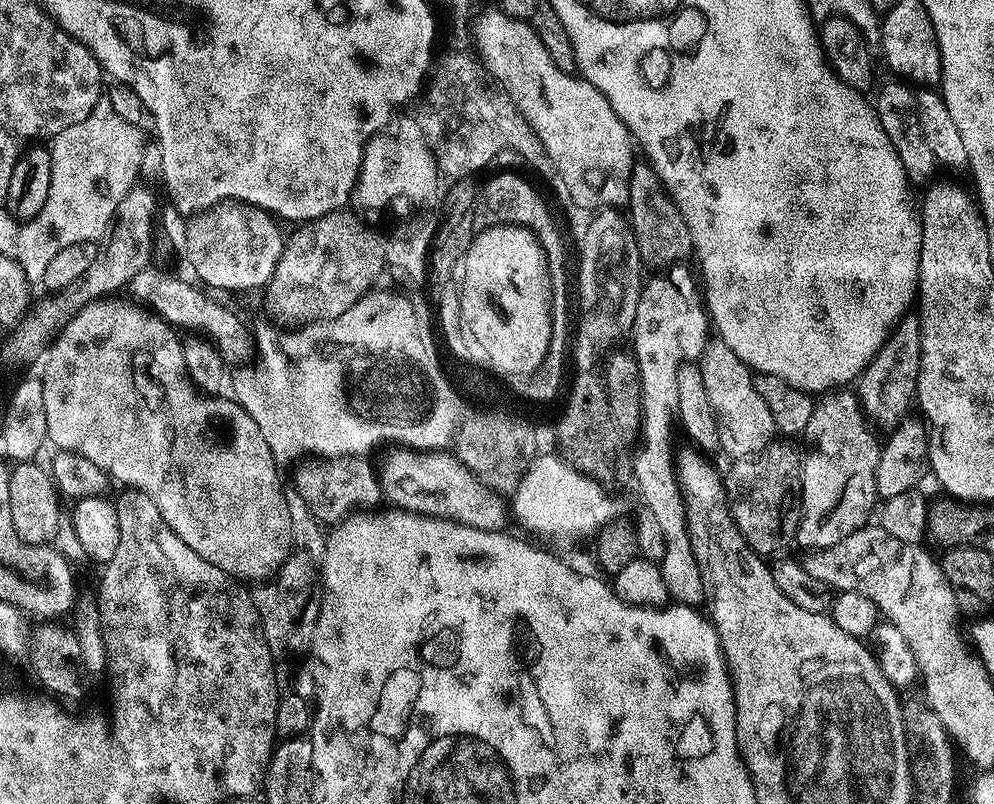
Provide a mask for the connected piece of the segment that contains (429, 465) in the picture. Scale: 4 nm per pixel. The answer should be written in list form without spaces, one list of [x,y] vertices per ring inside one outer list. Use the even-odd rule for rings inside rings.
[[[400,446],[395,449],[397,452],[392,452],[388,457],[384,460],[384,465],[381,468],[378,468],[378,479],[380,481],[380,487],[382,489],[383,495],[385,497],[388,496],[393,500],[395,507],[397,509],[406,511],[406,512],[420,512],[424,516],[433,516],[434,518],[438,518],[439,520],[453,520],[456,524],[465,524],[466,526],[470,526],[471,528],[478,528],[480,530],[486,530],[487,532],[494,532],[505,527],[504,523],[507,522],[508,516],[510,520],[510,508],[506,503],[506,500],[503,500],[502,497],[499,496],[496,492],[491,492],[490,489],[487,488],[485,481],[481,479],[481,477],[477,476],[472,469],[467,468],[462,461],[457,460],[455,455],[451,451],[448,450],[413,450],[407,446]]]

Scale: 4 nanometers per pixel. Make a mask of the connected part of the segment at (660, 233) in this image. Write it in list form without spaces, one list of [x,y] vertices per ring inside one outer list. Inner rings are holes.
[[[647,162],[633,163],[626,212],[631,219],[632,229],[636,232],[640,256],[645,265],[652,267],[653,264],[656,270],[664,270],[677,262],[684,262],[680,260],[693,255],[694,249],[690,230],[686,226],[686,218],[682,218],[678,206],[664,189],[664,183]]]

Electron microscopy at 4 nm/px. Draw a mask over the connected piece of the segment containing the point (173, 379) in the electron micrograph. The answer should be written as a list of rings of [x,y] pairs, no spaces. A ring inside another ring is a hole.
[[[112,302],[88,304],[72,319],[71,323],[64,327],[63,332],[55,337],[47,351],[48,361],[44,364],[44,372],[42,371],[42,403],[46,406],[46,430],[49,441],[53,445],[56,443],[55,447],[59,451],[82,454],[82,458],[106,470],[106,474],[112,477],[117,485],[124,488],[137,488],[144,494],[150,494],[162,518],[166,518],[166,526],[170,526],[170,530],[174,530],[174,534],[178,534],[178,538],[182,538],[182,542],[186,542],[186,546],[190,546],[190,550],[194,550],[198,558],[206,558],[210,566],[218,566],[218,570],[222,570],[237,582],[271,580],[292,552],[292,519],[288,509],[289,497],[284,496],[284,484],[280,481],[282,468],[273,452],[274,448],[269,437],[258,428],[250,414],[234,399],[216,400],[220,398],[201,398],[198,395],[198,389],[186,370],[184,345],[181,338],[176,337],[179,336],[177,329],[171,324],[147,307],[137,306],[132,302],[108,303]]]

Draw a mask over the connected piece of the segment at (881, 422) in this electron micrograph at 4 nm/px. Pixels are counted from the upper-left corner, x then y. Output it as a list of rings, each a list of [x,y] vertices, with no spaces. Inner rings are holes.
[[[916,314],[903,316],[858,381],[858,395],[864,406],[864,415],[877,429],[897,428],[911,413],[908,411],[914,408],[921,358],[920,317]]]

